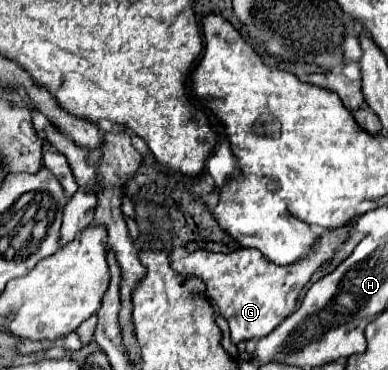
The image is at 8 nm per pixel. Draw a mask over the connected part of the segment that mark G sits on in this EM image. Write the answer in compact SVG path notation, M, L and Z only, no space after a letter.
M349 223L347 227L341 229L339 237L335 237L333 233L323 233L321 235L321 243L317 243L317 251L313 255L309 255L309 259L303 259L301 263L295 263L295 265L275 265L271 263L259 249L237 249L233 253L211 253L211 251L203 251L203 249L197 249L193 253L189 253L187 257L183 259L177 259L177 261L171 261L171 267L177 275L183 275L183 277L197 277L205 283L205 297L213 303L217 303L221 315L229 321L229 329L231 329L231 341L237 345L239 341L257 341L265 335L269 335L283 319L287 319L293 311L295 311L295 305L297 305L297 299L303 291L303 287L309 283L311 275L315 273L315 269L327 261L333 251L343 243L343 239L347 237L347 229L351 227L353 223Z

